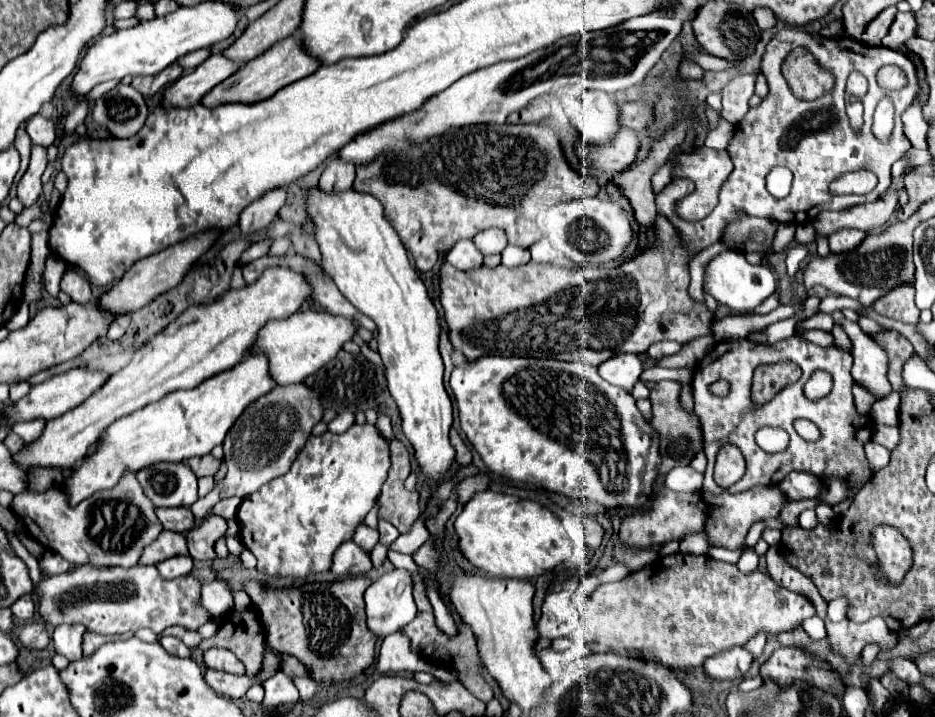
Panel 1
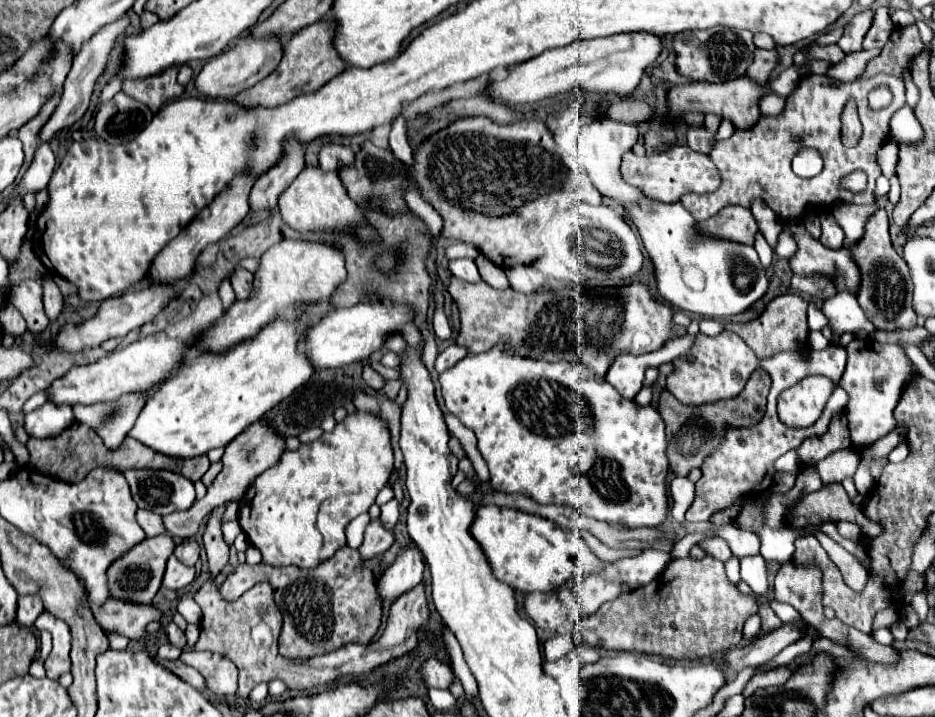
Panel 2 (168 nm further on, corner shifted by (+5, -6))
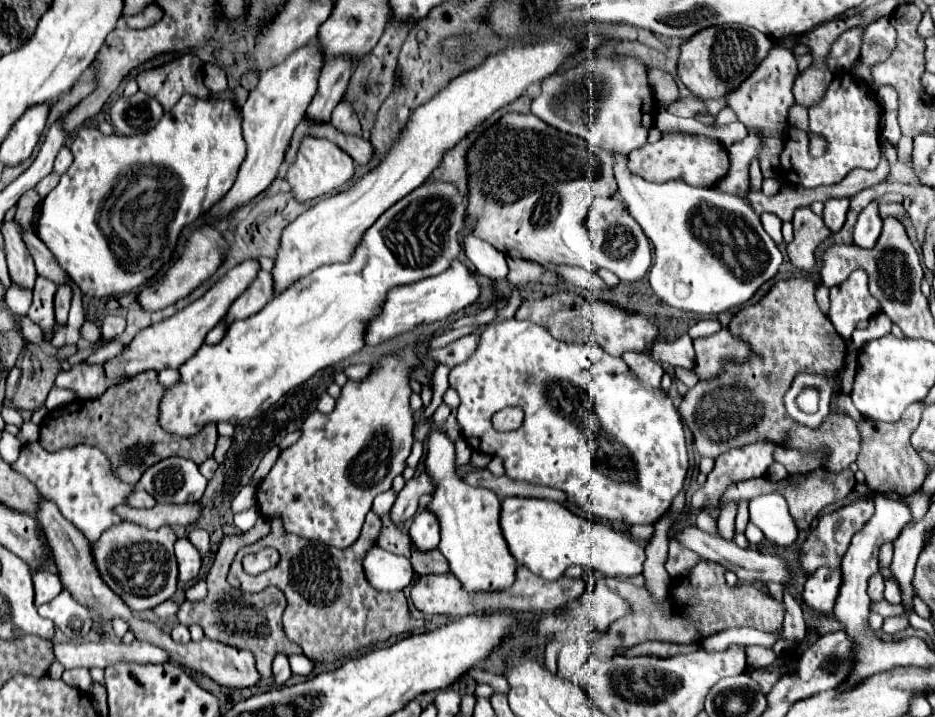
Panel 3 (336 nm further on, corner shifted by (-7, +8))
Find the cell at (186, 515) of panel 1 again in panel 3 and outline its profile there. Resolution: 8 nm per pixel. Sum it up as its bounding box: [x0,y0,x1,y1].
[129,488,157,508]

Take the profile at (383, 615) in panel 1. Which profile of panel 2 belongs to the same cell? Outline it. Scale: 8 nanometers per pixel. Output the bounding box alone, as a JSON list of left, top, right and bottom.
[377,548,425,604]

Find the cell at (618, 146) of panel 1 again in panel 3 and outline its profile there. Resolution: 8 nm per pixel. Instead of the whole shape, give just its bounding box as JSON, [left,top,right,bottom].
[629,134,729,188]

